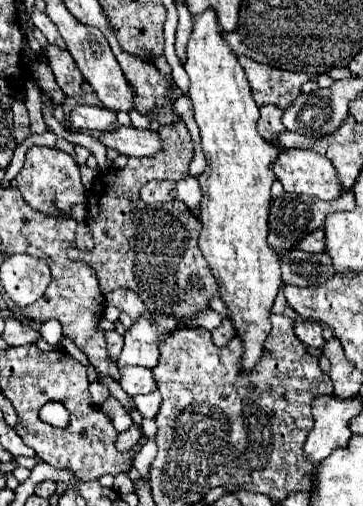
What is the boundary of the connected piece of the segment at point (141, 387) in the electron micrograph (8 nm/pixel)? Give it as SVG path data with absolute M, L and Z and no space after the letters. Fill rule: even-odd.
M127 365L127 369L121 369L119 383L121 383L123 391L129 393L131 397L157 389L151 369L143 369L143 367L135 367L135 365Z

